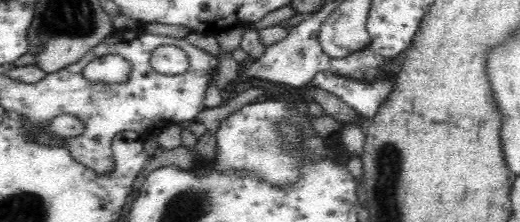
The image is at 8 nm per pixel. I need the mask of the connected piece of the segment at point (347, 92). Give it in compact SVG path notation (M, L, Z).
M318 73L311 84L313 88L325 90L348 104L362 119L373 118L380 106L391 94L394 79L388 75L378 76L374 84L362 80L334 76L332 73Z

